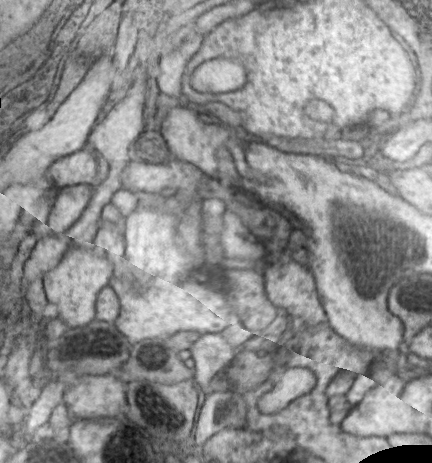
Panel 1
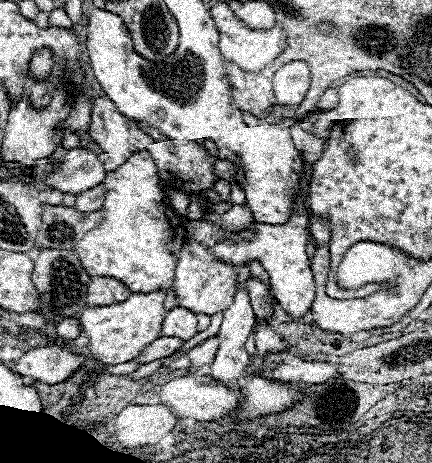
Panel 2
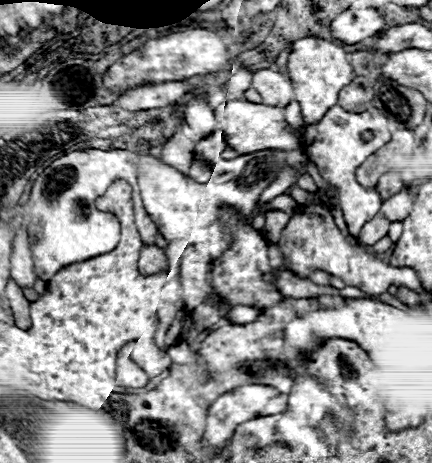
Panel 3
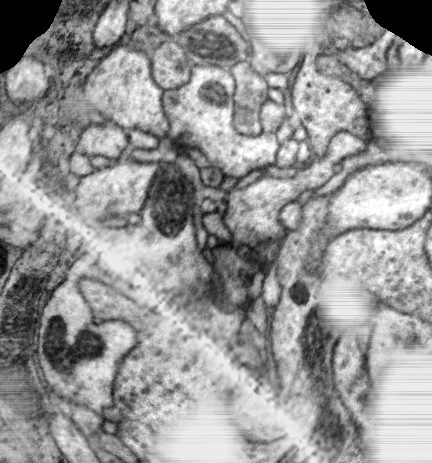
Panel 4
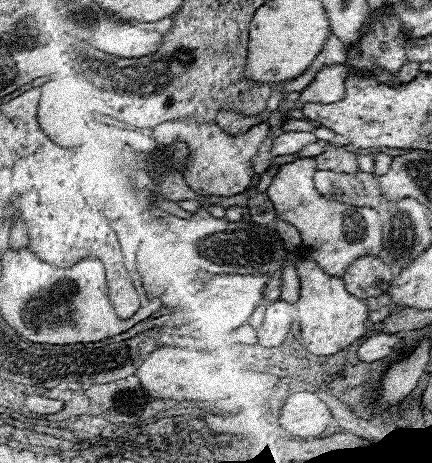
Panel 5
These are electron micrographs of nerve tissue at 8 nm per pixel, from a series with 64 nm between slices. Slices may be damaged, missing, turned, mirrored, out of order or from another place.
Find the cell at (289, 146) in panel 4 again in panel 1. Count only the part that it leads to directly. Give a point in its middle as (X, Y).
(238, 335)

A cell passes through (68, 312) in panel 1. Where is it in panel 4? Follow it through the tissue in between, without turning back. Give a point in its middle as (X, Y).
(121, 82)

